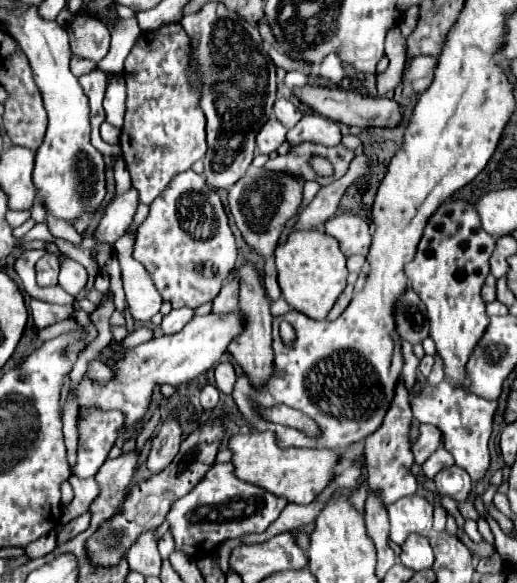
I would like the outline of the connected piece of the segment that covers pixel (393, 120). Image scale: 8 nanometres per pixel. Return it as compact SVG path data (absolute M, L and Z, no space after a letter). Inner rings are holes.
M311 85L299 87L293 93L305 105L309 105L315 113L319 113L327 119L345 123L349 127L357 125L359 129L369 129L369 127L387 127L387 129L391 129L391 127L397 127L403 119L399 103L395 103L393 99L387 99L387 97L365 97L361 93L351 93L351 91L337 89L337 87L311 87Z

